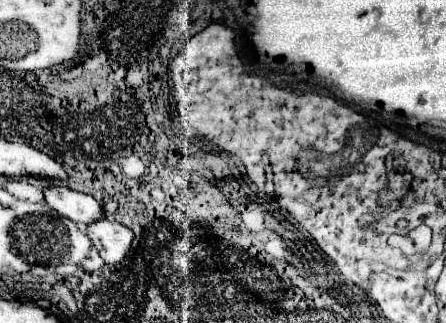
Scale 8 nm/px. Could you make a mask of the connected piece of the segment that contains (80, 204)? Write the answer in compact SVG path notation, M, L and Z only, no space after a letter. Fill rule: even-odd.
M51 186L45 190L45 202L57 210L61 216L67 216L75 224L89 226L91 222L99 222L105 218L103 206L87 194L75 192L67 186Z

